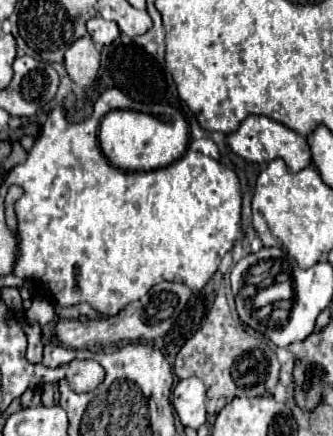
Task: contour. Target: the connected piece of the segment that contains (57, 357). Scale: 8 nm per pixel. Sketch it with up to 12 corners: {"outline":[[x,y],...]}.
{"outline":[[61,345],[57,351],[45,351],[42,364],[61,367],[71,363],[76,351]]}

